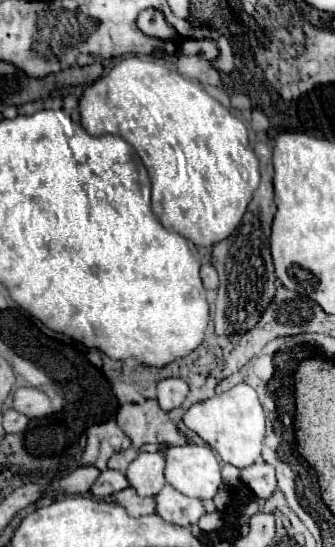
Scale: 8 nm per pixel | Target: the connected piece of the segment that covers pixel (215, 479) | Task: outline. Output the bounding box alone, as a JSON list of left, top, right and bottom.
[165,446,221,500]

